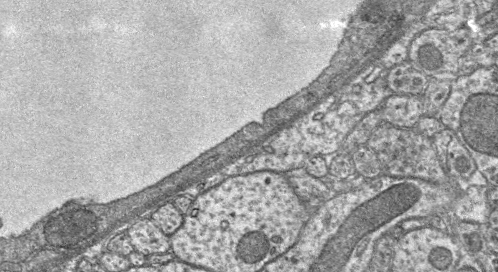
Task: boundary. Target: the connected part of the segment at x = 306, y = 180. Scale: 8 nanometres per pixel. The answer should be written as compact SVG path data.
M305 168L294 169L284 175L310 214L316 211L322 203L339 194L321 179L308 174Z

